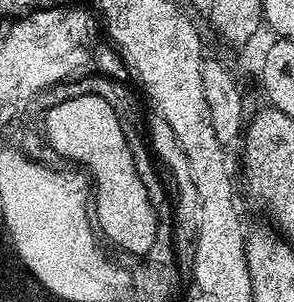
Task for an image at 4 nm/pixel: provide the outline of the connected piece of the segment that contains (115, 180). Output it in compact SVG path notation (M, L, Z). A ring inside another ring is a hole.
M76 96L63 101L62 104L54 104L46 111L43 118L42 133L53 152L58 154L61 159L69 158L72 161L69 163L75 164L85 171L88 169L92 173L93 180L96 181L94 222L99 233L105 239L108 237L118 249L125 250L128 254L148 255L156 239L158 222L150 215L148 202L143 199L141 181L145 175L140 174L134 166L130 145L127 144L126 137L122 134L122 124L118 120L118 116L114 116L114 108L110 108L110 104L106 100L102 100L102 96Z

